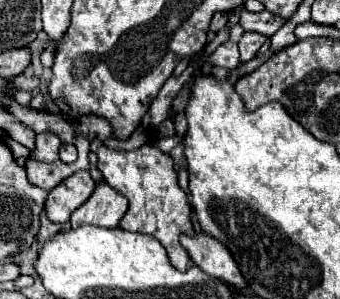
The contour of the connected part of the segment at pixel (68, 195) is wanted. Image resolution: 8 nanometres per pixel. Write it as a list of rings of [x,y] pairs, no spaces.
[[[76,171],[48,193],[46,215],[52,223],[66,223],[70,215],[90,199],[96,183],[88,171]]]

